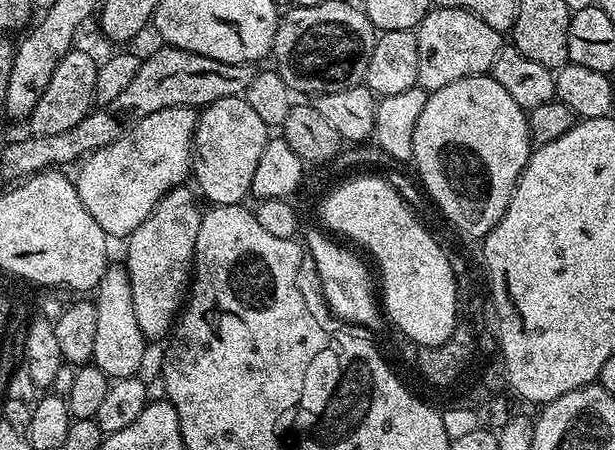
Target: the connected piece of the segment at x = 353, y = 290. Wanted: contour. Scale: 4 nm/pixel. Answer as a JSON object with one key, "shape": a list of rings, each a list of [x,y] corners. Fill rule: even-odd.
{"shape":[[[323,229],[320,230],[312,231],[307,236],[305,243],[309,259],[314,263],[326,304],[329,305],[335,317],[347,325],[364,328],[378,327],[380,318],[382,319],[382,312],[375,289],[374,292],[372,290],[367,268],[352,251],[338,244],[340,242],[328,235]]]}

